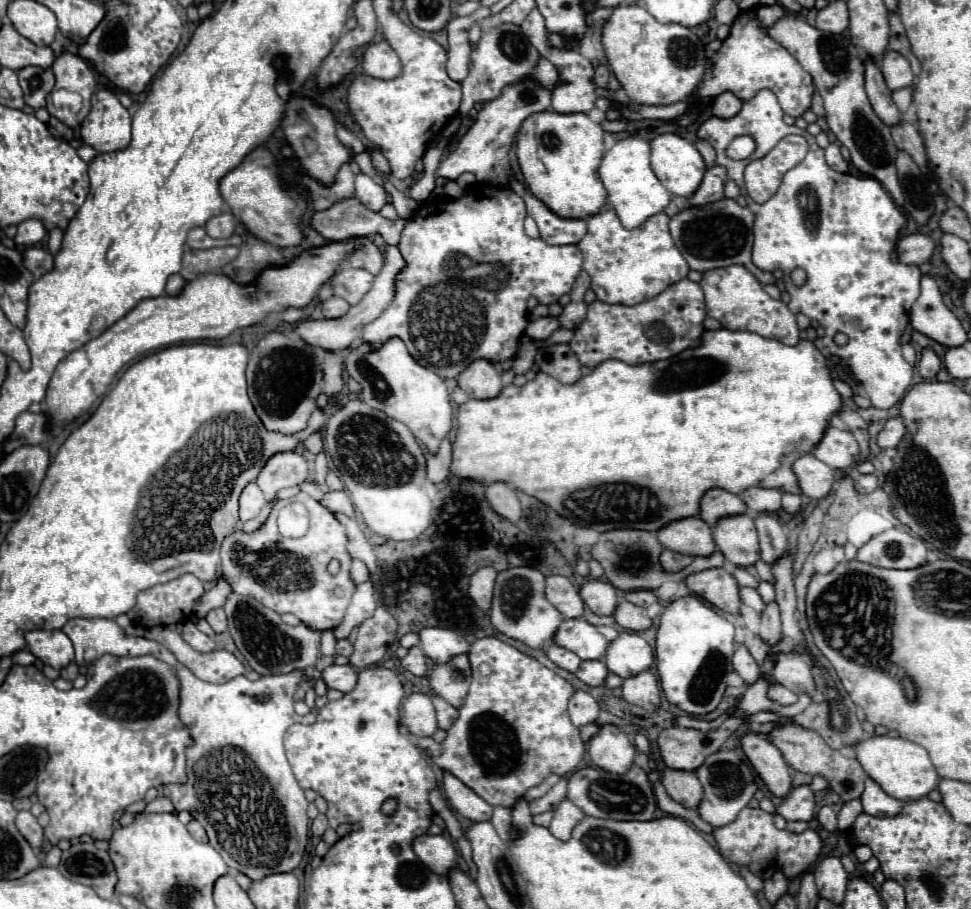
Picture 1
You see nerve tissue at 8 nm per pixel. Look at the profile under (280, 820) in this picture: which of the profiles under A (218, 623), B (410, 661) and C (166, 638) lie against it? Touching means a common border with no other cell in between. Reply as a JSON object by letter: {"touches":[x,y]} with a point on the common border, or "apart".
{"A":"apart","B":"apart","C":{"touches":[170,651]}}

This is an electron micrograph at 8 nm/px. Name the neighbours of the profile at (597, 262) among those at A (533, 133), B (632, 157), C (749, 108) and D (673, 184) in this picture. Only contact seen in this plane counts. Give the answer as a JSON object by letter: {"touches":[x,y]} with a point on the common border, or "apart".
{"A":{"touches":[596,212]},"B":{"touches":[633,227]},"C":"apart","D":"apart"}

